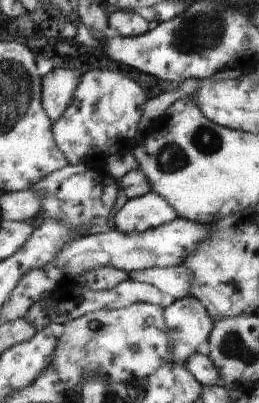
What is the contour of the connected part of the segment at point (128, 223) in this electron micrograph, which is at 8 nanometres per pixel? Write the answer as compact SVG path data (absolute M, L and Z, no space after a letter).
M151 190L144 196L127 200L115 216L115 228L121 233L141 233L171 223L178 216L164 197Z

